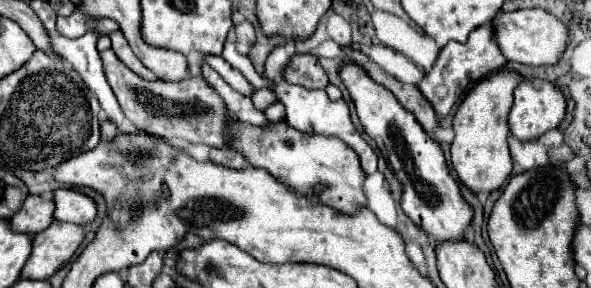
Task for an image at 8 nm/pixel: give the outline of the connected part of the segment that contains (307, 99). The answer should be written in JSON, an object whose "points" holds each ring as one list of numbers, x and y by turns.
{"points":[[278,46,276,50,272,50,272,54,266,60,266,78,274,84,272,86,272,92,276,94,276,98,286,106,286,122,290,126,296,126,296,130,302,130,302,132,310,132,310,134,330,134,330,136,342,138,358,154,364,174,366,176,374,174,376,172,378,156,372,150,372,146,360,136,360,132,356,130,356,126,352,124,346,102,344,100,330,100,326,96,326,90,308,90,308,88,304,88,300,84,286,82,284,68,286,68,288,62,290,62,290,56,284,50,284,46]]}

